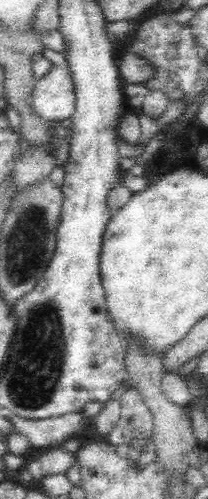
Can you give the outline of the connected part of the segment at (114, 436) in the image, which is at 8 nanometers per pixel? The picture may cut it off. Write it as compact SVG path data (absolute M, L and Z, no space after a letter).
M131 387L121 400L120 417L109 432L109 442L117 446L129 443L132 438L151 439L155 434L155 415L145 404L143 396Z

